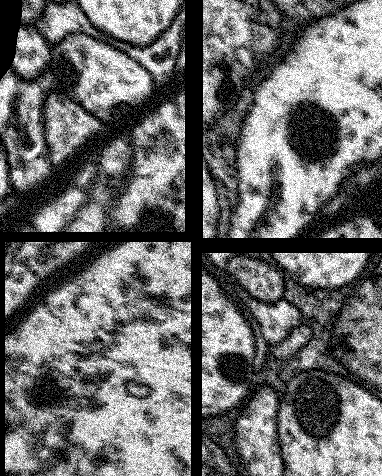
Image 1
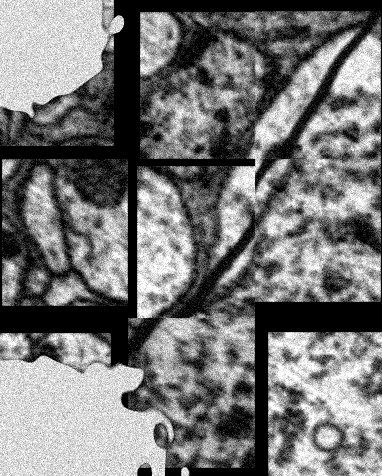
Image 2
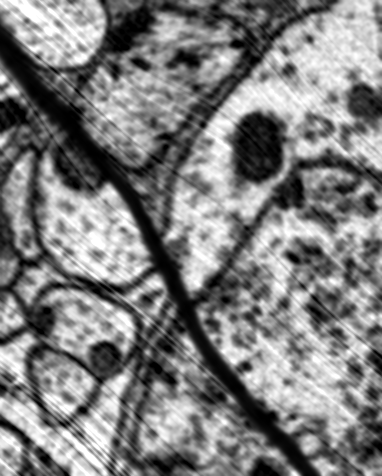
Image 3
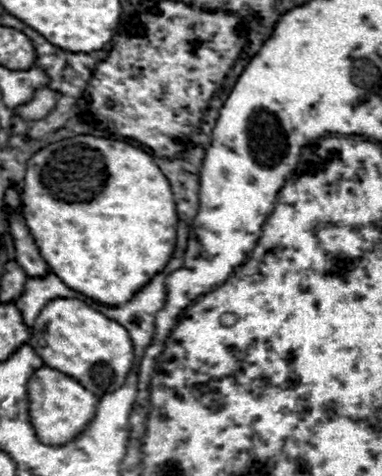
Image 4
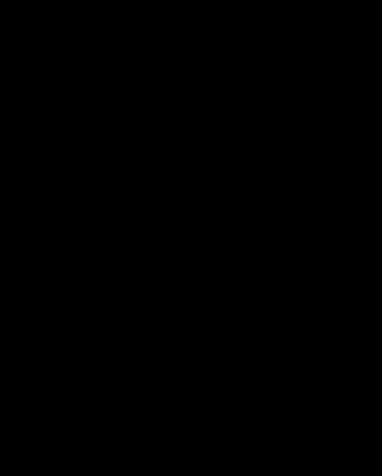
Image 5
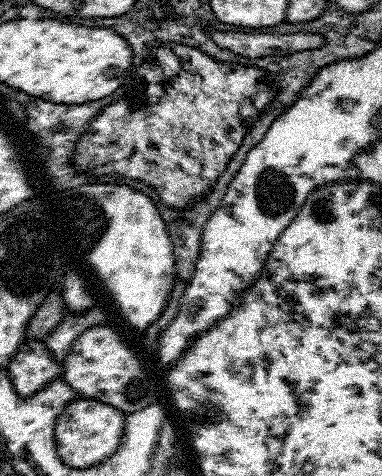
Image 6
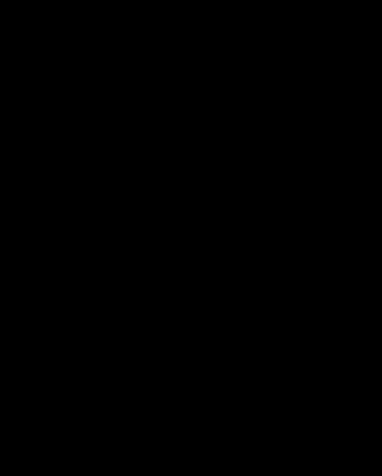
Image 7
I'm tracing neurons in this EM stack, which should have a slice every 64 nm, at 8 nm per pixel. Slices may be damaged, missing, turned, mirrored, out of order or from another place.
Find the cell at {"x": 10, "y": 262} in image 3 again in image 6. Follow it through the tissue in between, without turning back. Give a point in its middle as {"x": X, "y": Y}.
{"x": 49, "y": 317}

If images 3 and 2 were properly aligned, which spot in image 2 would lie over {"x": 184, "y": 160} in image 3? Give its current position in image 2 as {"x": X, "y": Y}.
{"x": 232, "y": 178}

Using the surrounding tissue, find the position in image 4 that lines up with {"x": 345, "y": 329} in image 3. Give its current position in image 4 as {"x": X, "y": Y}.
{"x": 361, "y": 290}

